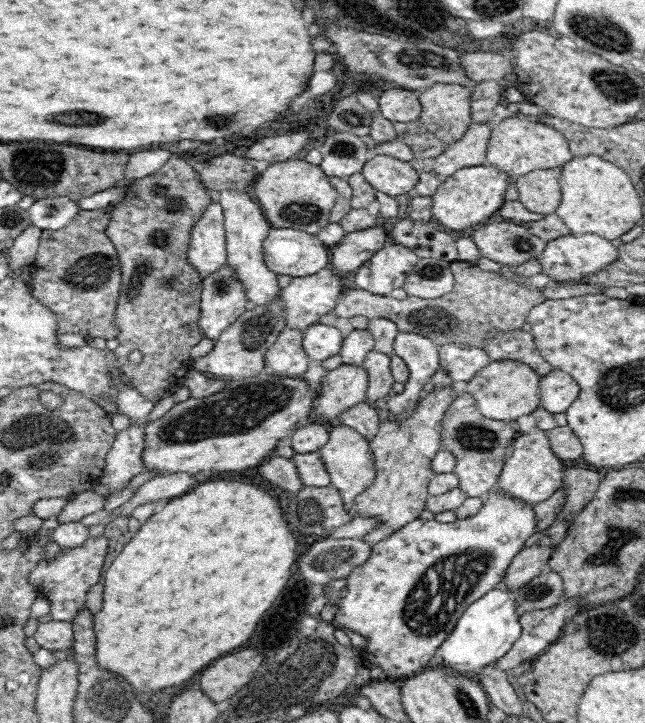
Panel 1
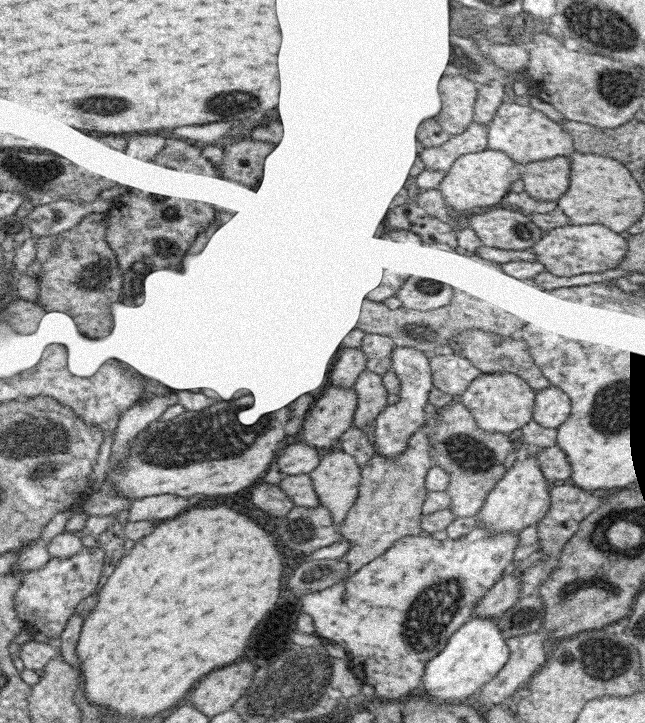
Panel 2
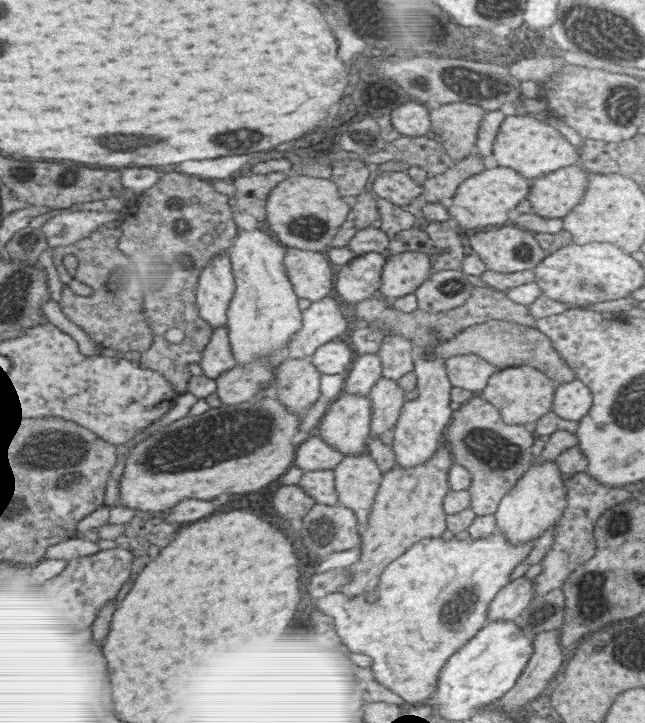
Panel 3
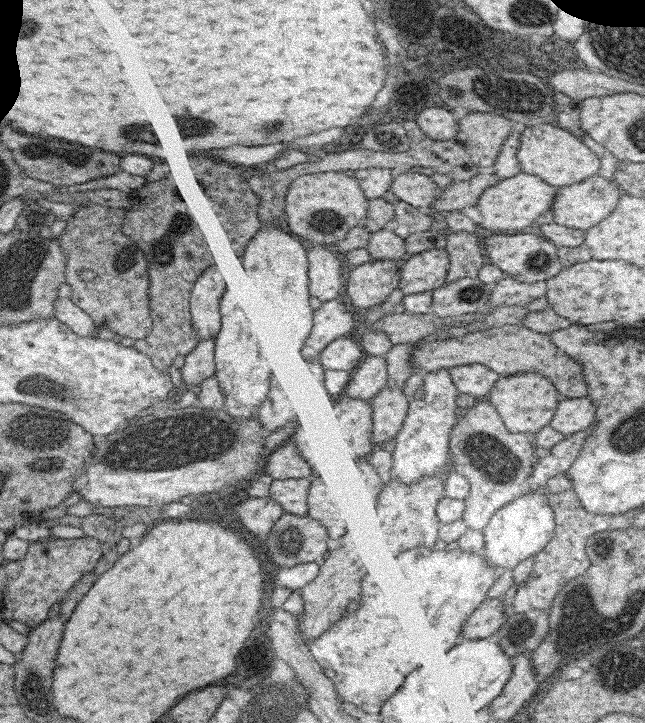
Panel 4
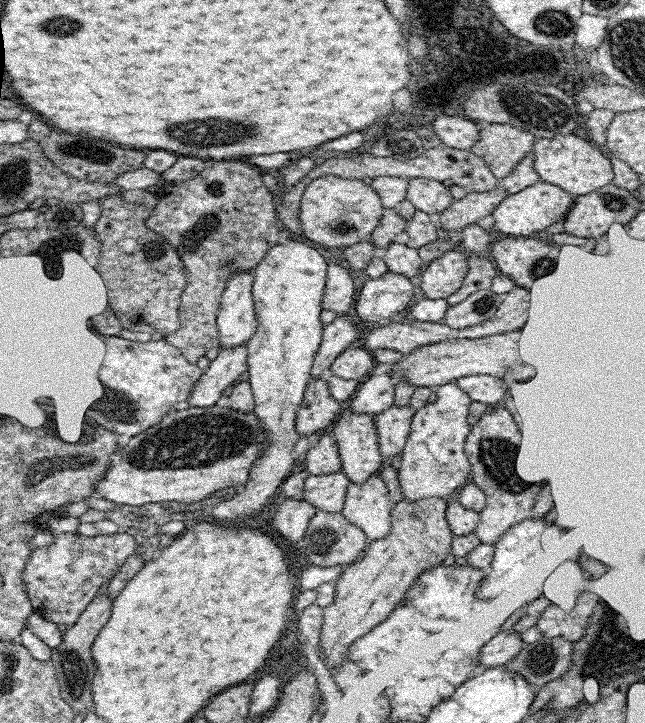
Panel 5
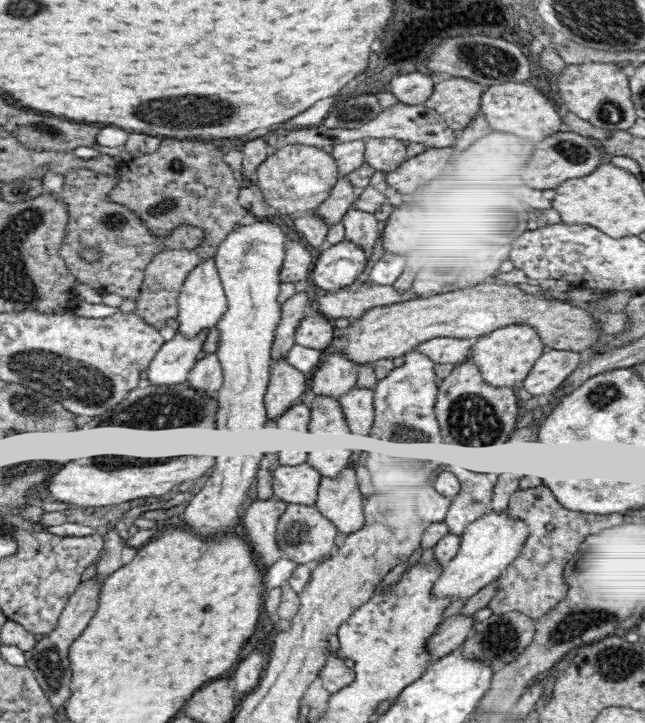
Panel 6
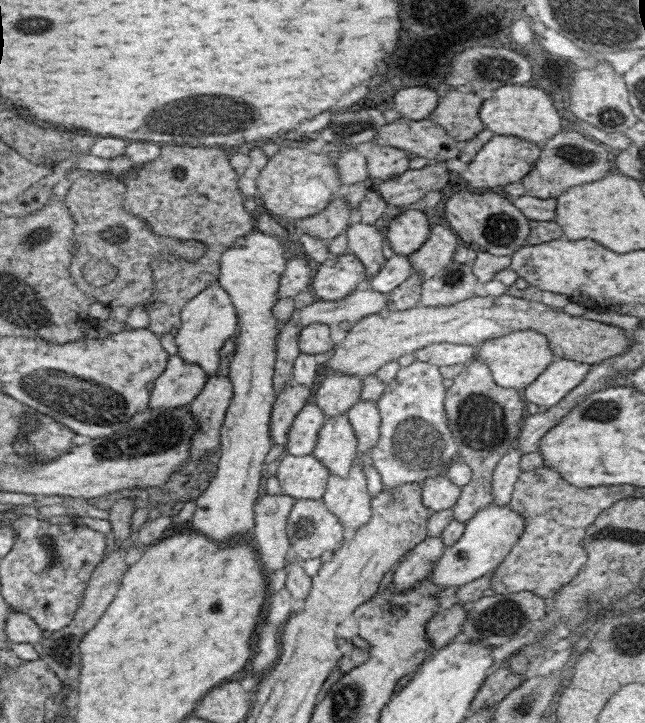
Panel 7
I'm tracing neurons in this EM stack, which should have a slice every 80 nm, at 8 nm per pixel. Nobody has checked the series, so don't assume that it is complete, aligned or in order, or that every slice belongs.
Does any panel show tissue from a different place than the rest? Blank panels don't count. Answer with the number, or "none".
none

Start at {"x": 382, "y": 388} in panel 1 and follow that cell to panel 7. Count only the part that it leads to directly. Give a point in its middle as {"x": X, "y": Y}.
{"x": 364, "y": 417}

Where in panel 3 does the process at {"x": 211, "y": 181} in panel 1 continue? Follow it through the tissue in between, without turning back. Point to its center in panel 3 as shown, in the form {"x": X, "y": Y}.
{"x": 252, "y": 191}

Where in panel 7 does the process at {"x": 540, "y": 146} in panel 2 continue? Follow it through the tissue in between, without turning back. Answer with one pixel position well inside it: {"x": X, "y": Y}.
{"x": 520, "y": 110}

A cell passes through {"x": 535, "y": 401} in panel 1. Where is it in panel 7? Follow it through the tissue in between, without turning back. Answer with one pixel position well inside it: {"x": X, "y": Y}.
{"x": 515, "y": 360}

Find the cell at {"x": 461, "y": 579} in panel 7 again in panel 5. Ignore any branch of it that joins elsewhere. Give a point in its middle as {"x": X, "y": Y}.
{"x": 526, "y": 551}

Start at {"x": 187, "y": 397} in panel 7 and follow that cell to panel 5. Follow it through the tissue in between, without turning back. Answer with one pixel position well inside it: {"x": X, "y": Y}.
{"x": 229, "y": 364}

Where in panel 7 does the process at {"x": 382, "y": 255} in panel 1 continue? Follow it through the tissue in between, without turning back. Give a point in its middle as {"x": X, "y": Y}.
{"x": 406, "y": 233}

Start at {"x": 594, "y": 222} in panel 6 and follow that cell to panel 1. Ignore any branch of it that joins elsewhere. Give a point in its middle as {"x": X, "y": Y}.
{"x": 597, "y": 198}

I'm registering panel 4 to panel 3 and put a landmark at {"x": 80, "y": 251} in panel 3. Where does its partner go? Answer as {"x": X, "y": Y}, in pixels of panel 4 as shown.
{"x": 84, "y": 236}

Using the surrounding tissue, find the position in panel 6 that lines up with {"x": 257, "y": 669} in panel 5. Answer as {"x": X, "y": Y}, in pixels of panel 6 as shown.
{"x": 239, "y": 658}

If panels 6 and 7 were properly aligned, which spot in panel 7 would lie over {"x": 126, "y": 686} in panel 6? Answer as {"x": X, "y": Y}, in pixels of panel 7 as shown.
{"x": 140, "y": 679}

